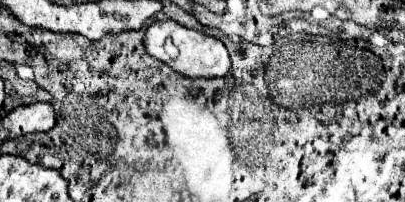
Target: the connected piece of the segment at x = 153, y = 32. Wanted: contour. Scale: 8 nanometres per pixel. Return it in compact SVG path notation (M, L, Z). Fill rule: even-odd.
M155 21L153 25L149 25L147 33L145 33L145 49L151 57L167 63L171 69L175 69L177 73L189 77L189 79L197 79L197 77L225 77L231 69L231 61L229 61L229 53L227 47L211 35L205 35L201 31L195 29L187 29L175 21Z

